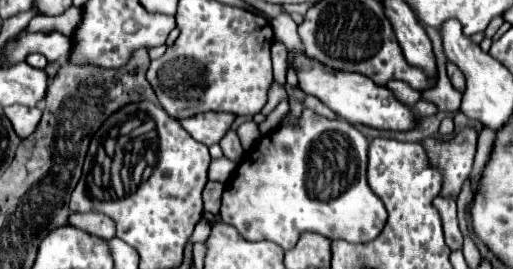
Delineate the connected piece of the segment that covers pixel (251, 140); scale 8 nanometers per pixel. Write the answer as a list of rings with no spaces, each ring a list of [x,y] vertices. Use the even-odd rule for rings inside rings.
[[[253,120],[244,122],[237,129],[237,134],[240,138],[245,153],[252,150],[251,147],[256,146],[256,144],[258,144],[260,141],[257,139],[260,139],[262,137],[258,125]]]

